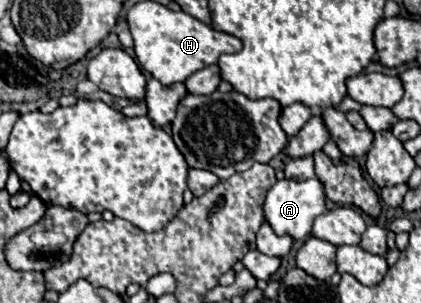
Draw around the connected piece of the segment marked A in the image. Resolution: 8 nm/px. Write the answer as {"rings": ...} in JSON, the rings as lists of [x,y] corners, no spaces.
{"rings":[[[314,177],[308,181],[292,181],[292,179],[282,179],[272,185],[266,193],[264,201],[264,221],[272,227],[276,235],[290,235],[296,241],[302,241],[310,235],[312,223],[318,215],[326,213],[326,197],[322,191],[322,183]]]}

